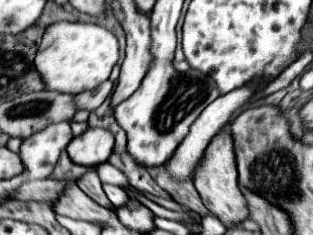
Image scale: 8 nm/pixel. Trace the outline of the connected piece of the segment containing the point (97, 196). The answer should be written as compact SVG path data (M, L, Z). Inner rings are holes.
M87 173L87 175L83 175L81 179L77 179L77 185L79 185L79 189L83 189L95 203L99 203L99 205L103 205L103 207L113 207L113 203L107 199L107 195L105 195L105 191L101 189L101 181L99 181L99 175L97 173Z

